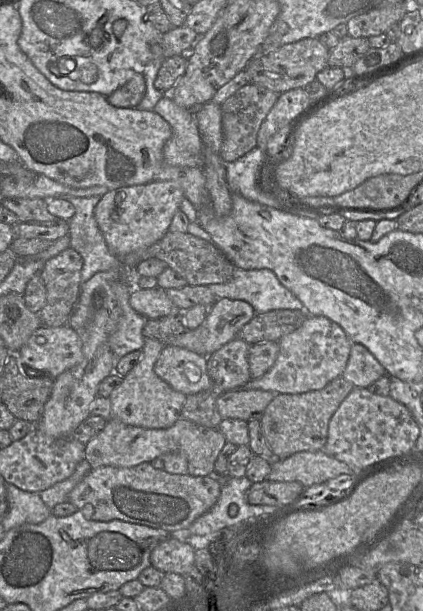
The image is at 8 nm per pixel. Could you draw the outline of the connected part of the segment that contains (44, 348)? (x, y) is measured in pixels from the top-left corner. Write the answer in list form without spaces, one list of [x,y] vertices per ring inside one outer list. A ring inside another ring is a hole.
[[[69,325],[38,328],[17,352],[21,367],[55,379],[83,358],[80,337]]]

